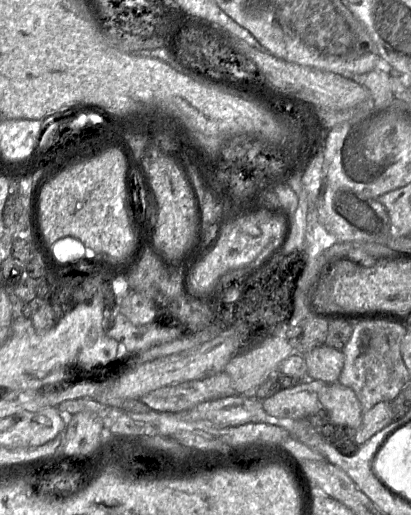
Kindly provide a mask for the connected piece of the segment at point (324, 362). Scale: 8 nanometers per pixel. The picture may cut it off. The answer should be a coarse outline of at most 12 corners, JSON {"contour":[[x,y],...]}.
{"contour":[[324,344],[304,354],[307,379],[338,382],[345,359]]}

